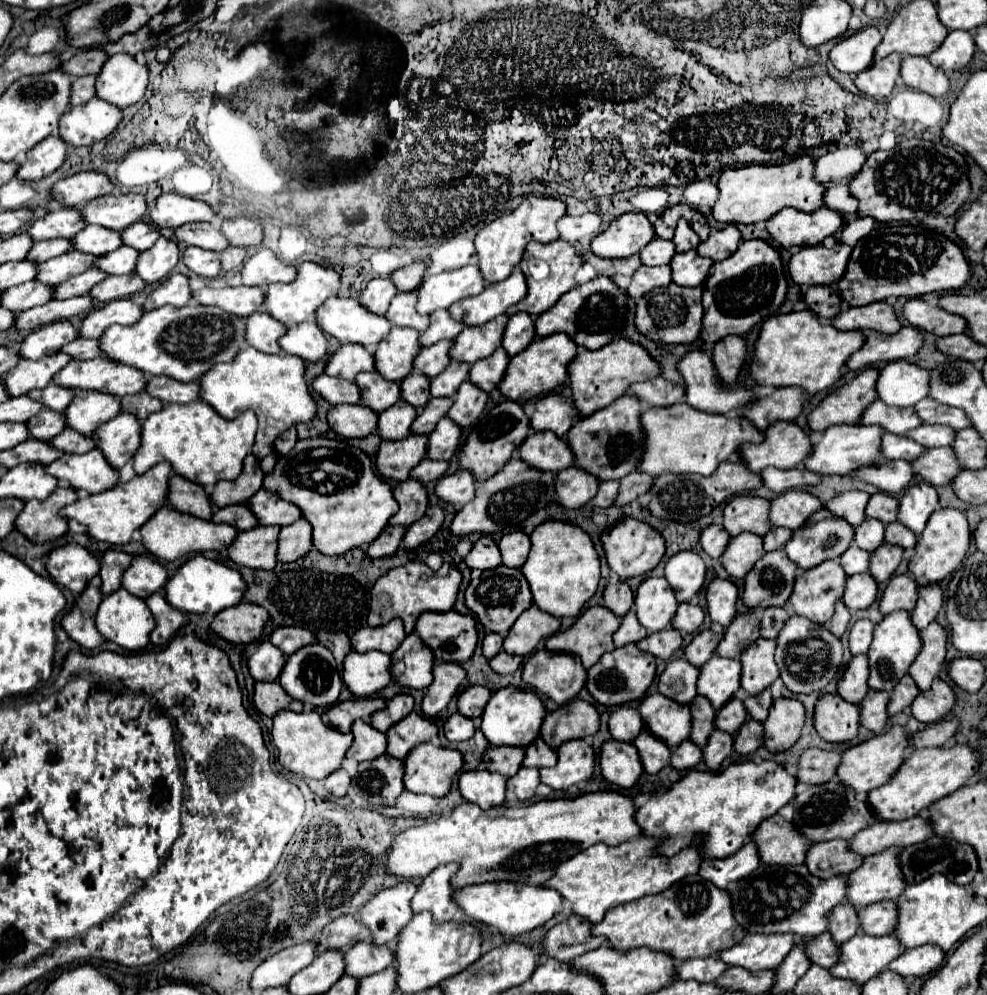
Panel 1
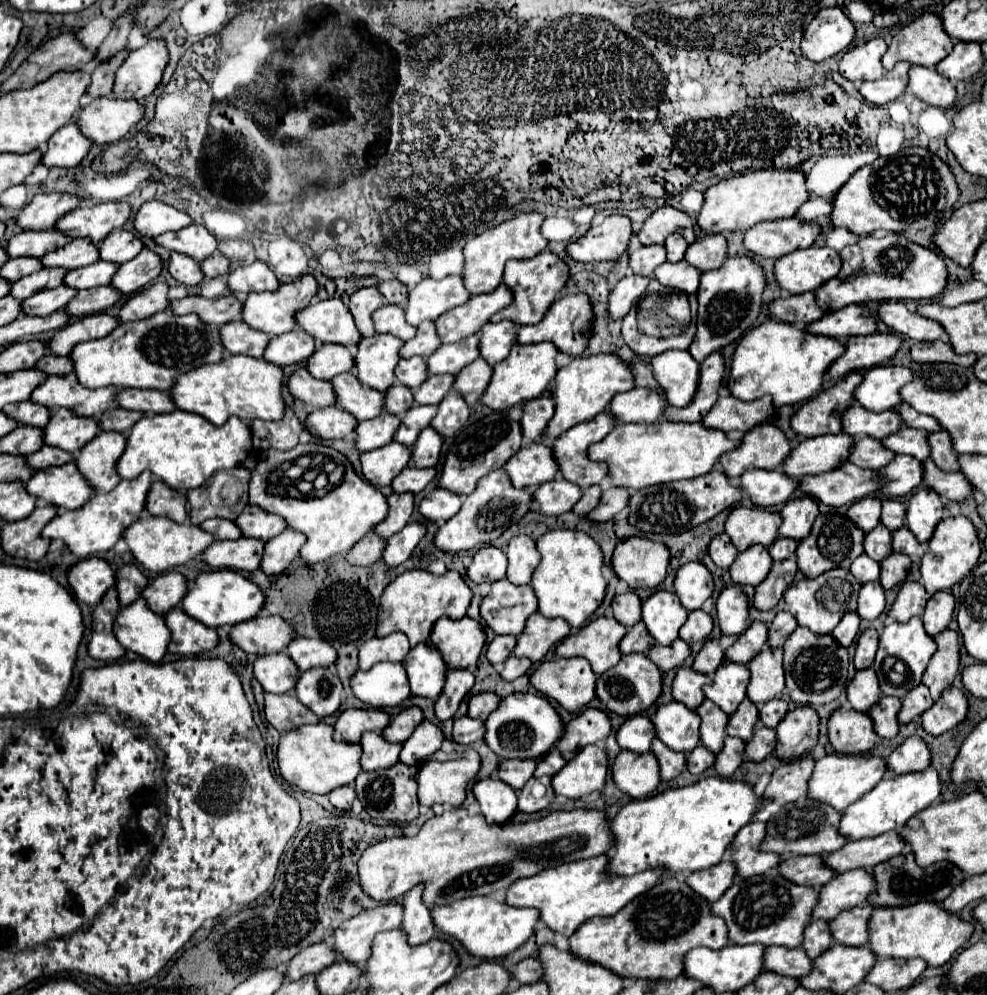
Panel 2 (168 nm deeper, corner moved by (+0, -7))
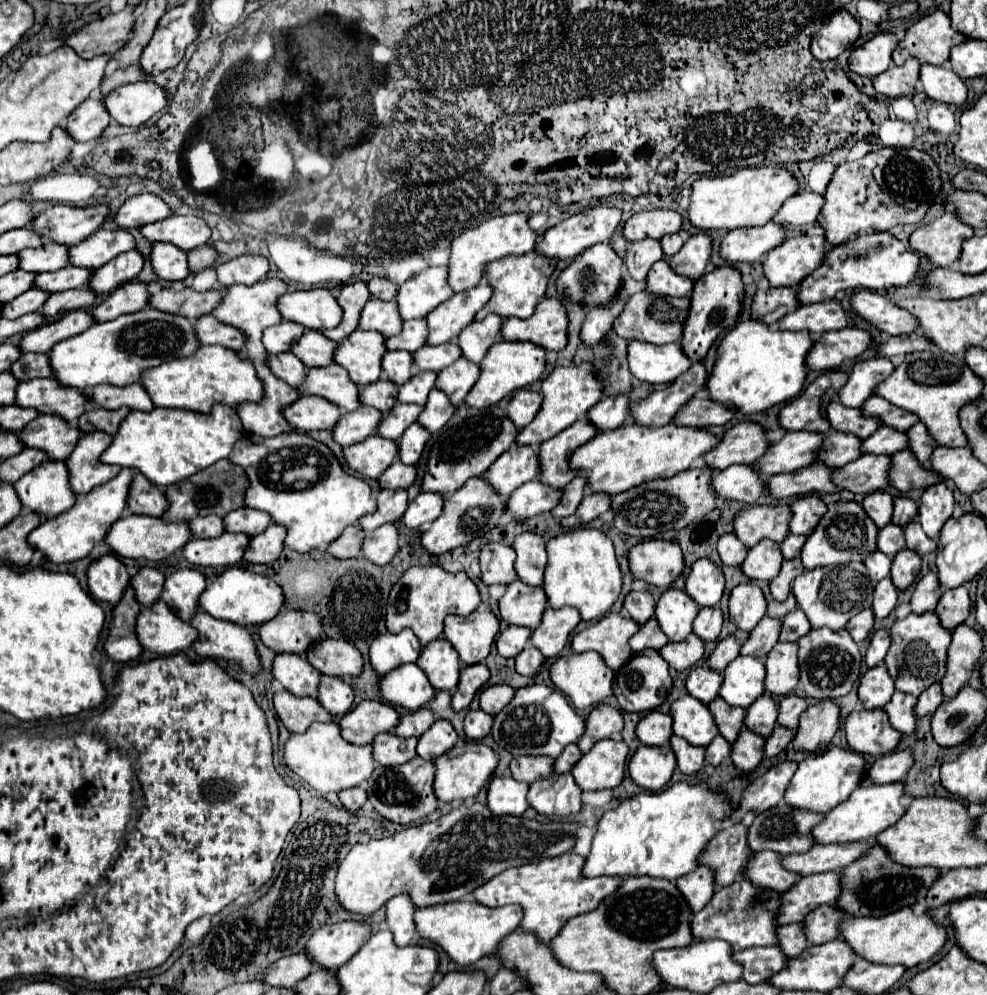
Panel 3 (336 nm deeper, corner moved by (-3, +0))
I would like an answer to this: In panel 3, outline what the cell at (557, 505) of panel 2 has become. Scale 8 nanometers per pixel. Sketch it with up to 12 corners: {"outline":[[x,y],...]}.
{"outline":[[539,480],[517,488],[507,500],[513,518],[551,512],[563,492]]}

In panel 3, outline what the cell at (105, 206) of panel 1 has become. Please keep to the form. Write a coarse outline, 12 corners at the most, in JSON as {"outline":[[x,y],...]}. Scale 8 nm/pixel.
{"outline":[[55,204],[31,228],[73,246],[97,232],[111,210]]}

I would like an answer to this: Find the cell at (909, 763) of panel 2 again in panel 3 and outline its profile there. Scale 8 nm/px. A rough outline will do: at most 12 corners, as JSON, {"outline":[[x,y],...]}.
{"outline":[[913,750],[879,756],[867,770],[875,784],[903,780],[913,766]]}

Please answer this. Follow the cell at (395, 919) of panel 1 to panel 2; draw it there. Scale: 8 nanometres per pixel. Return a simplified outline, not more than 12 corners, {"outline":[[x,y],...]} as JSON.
{"outline":[[378,905],[332,935],[340,959],[362,967],[380,931],[398,929],[402,905]]}

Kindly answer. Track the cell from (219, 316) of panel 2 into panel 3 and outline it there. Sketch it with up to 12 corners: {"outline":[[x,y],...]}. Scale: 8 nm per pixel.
{"outline":[[165,288],[149,304],[195,322],[211,314],[219,290]]}

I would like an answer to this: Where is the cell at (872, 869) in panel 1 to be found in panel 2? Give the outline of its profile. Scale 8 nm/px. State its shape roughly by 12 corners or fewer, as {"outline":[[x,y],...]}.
{"outline":[[866,869],[824,883],[810,919],[866,903],[874,879]]}

